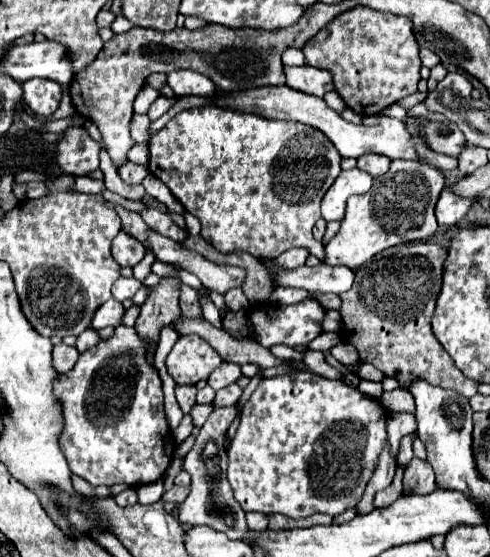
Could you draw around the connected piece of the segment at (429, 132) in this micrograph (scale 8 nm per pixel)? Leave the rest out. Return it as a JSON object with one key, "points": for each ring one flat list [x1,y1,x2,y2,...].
{"points":[[409,117,405,119,405,127,411,135,421,135,425,137,425,145,443,155,457,157,459,149,463,147,463,133,453,121,429,121,429,119,417,119]]}

